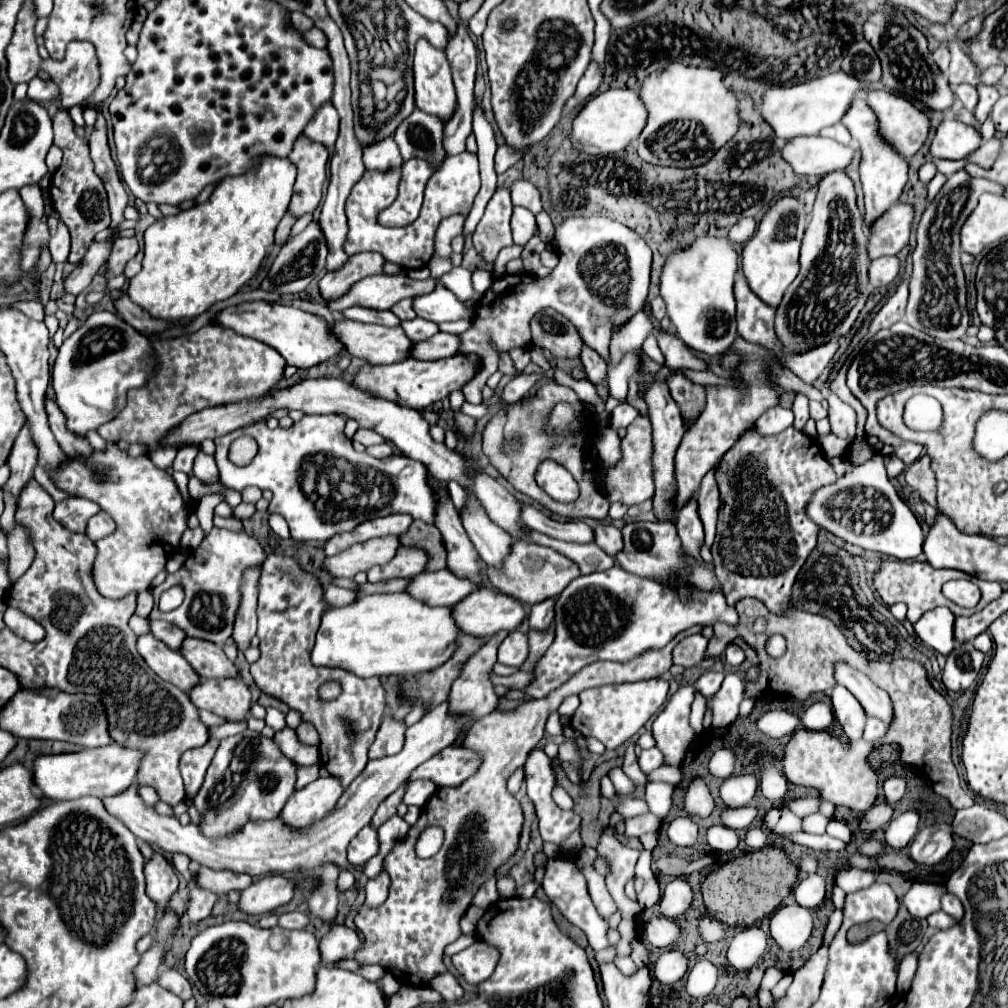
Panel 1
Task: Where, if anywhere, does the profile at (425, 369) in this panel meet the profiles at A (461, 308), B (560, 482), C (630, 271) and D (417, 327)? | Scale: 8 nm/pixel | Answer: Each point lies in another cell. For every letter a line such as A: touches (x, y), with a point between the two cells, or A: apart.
A: apart
B: apart
C: touches (478, 369)
D: apart

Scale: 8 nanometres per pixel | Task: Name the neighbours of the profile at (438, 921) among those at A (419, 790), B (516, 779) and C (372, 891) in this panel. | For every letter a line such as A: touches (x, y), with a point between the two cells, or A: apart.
A: touches (430, 797)
B: touches (508, 778)
C: touches (387, 890)

